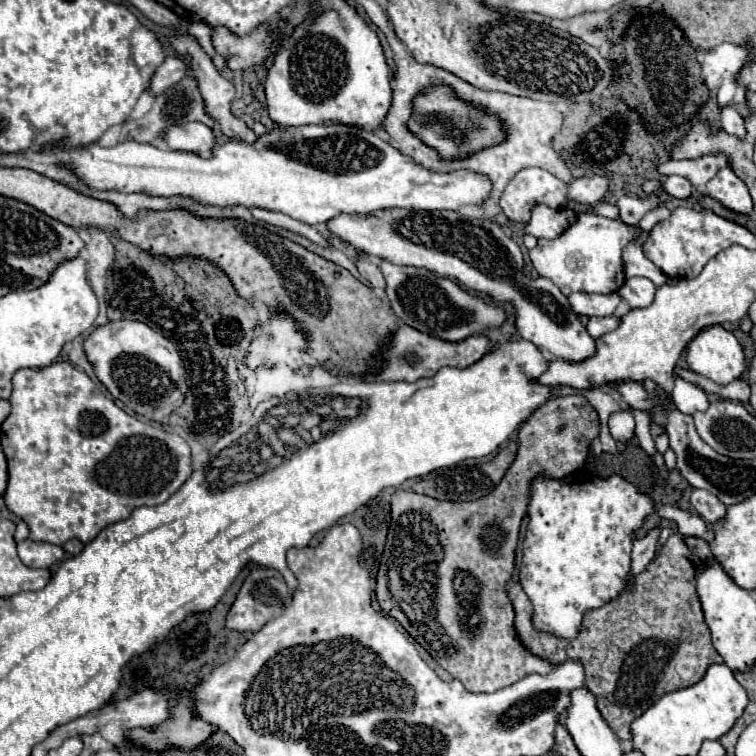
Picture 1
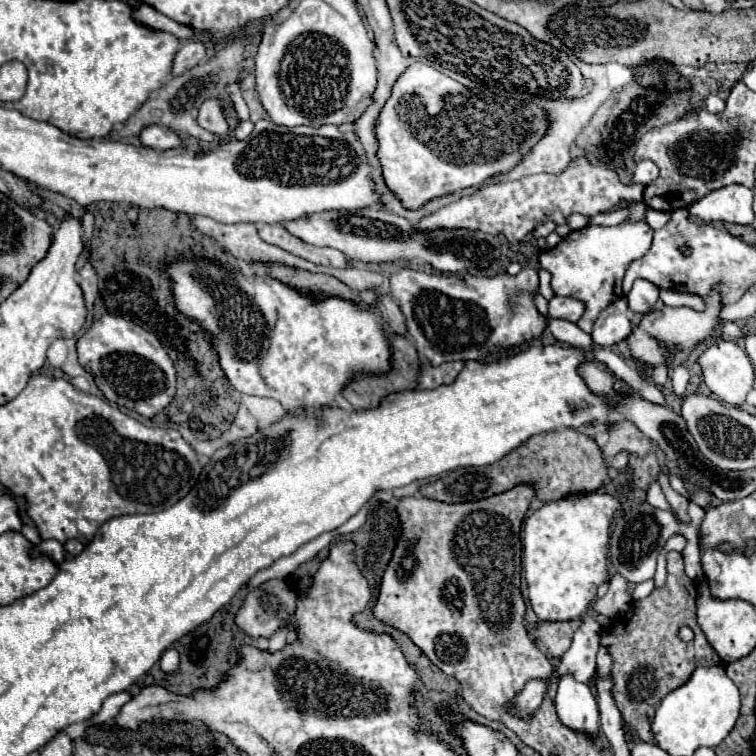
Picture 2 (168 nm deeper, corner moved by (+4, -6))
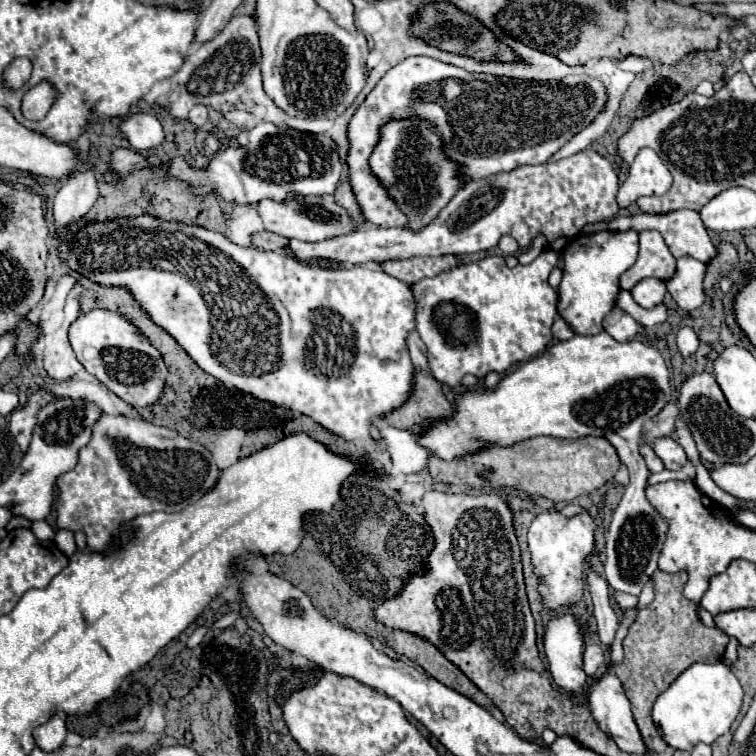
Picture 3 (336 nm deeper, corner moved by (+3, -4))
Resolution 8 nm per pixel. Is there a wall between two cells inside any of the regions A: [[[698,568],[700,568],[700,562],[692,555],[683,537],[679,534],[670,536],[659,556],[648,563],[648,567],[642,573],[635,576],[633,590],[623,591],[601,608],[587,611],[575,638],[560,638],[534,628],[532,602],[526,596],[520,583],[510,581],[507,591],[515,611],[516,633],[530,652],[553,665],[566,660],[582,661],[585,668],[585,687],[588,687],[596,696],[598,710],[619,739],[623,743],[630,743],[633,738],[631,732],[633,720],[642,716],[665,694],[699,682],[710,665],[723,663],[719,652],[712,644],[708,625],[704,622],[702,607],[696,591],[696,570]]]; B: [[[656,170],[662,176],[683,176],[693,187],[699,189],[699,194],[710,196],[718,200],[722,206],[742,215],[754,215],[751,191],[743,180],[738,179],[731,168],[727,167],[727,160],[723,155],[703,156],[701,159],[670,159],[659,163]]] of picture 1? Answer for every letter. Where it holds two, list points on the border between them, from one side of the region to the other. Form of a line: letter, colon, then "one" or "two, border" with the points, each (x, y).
A: one
B: two, border (726, 167), (722, 167), (699, 189)

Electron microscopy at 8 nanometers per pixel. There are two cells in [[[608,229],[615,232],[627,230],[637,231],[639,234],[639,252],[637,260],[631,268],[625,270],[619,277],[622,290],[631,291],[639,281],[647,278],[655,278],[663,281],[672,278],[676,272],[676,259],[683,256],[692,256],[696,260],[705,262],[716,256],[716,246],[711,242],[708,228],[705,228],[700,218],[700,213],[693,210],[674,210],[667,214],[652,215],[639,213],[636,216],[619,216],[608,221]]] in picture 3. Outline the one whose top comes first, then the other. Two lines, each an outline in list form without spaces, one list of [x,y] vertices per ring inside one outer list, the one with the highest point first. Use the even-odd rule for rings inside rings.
[[[674,210],[674,212],[667,212],[667,214],[652,215],[647,213],[639,213],[636,216],[619,216],[617,215],[612,220],[608,221],[608,229],[615,232],[625,232],[633,230],[642,232],[642,230],[655,230],[661,234],[665,245],[669,249],[674,258],[682,258],[683,256],[692,256],[696,260],[705,262],[716,256],[716,246],[711,242],[708,228],[705,228],[703,221],[700,218],[700,213],[693,210]]]
[[[642,230],[638,234],[637,260],[619,277],[620,288],[626,291],[631,291],[635,284],[647,278],[667,281],[676,272],[676,258],[670,253],[661,234],[655,230]]]

